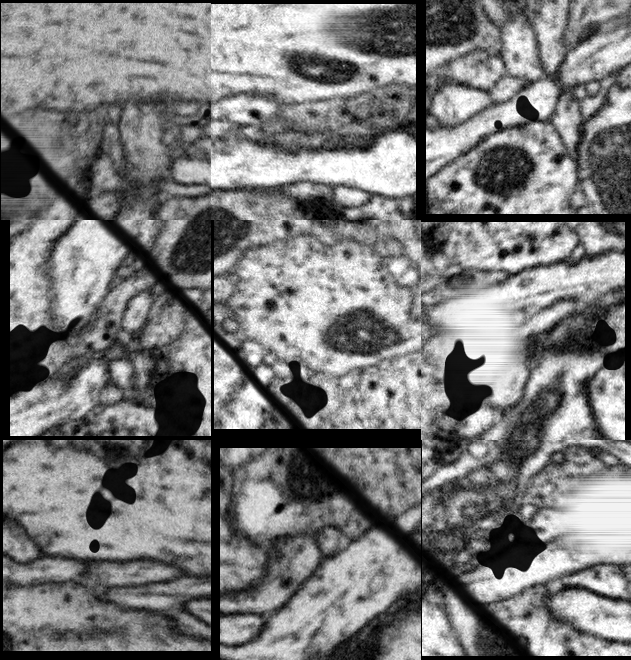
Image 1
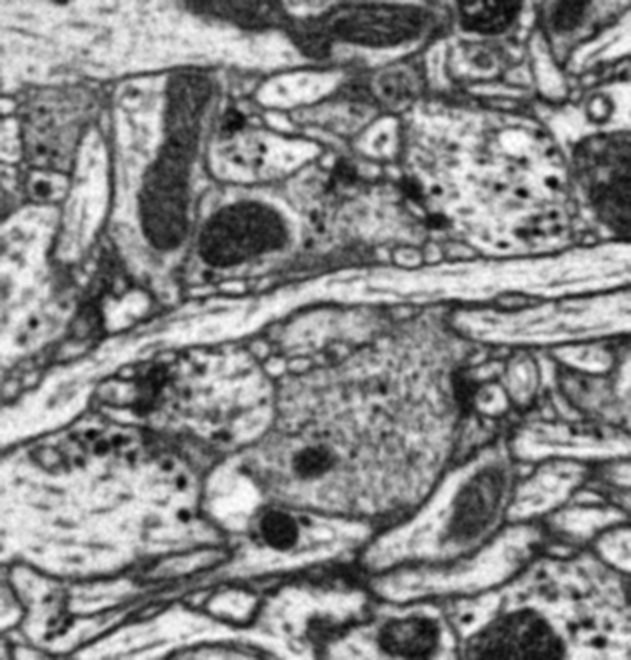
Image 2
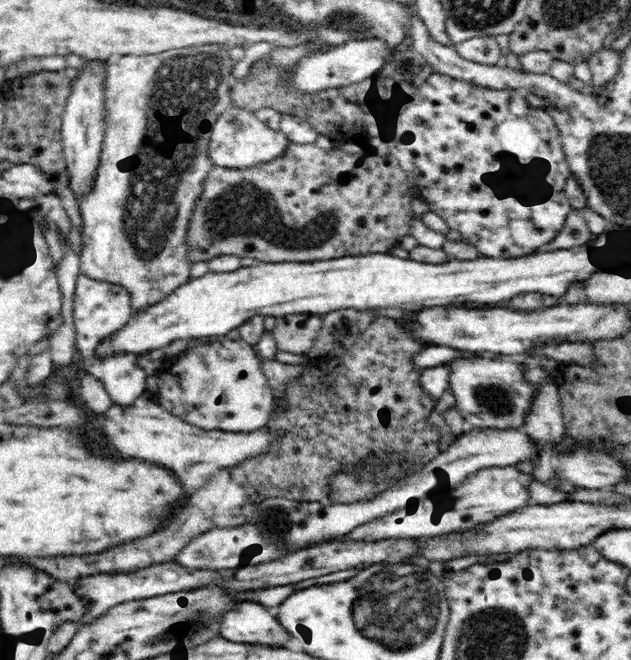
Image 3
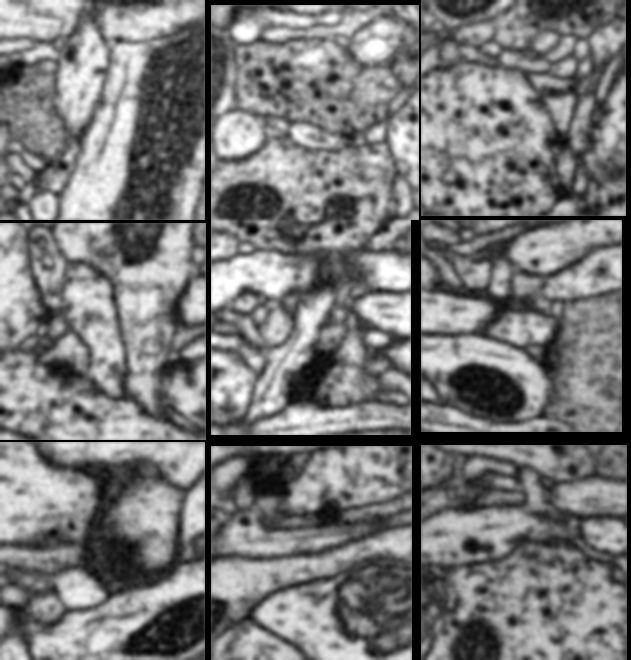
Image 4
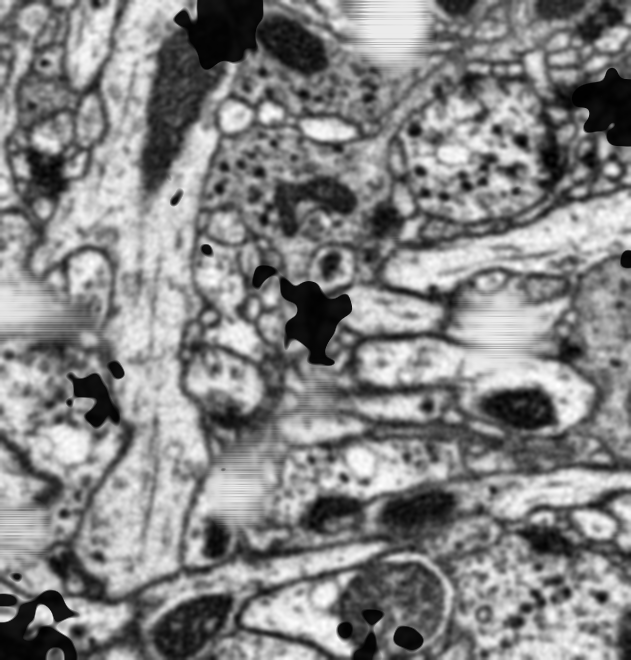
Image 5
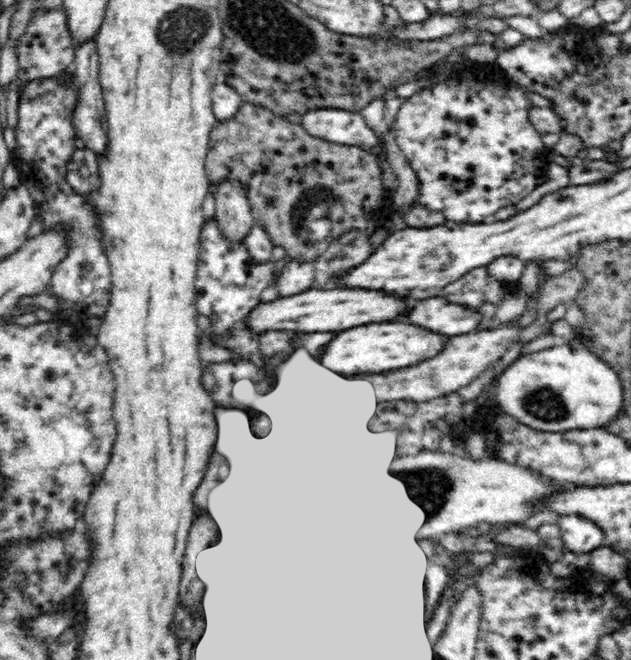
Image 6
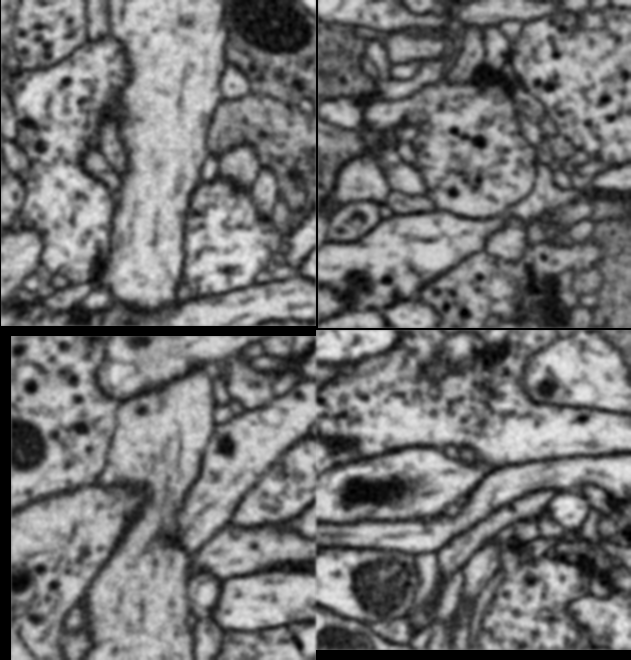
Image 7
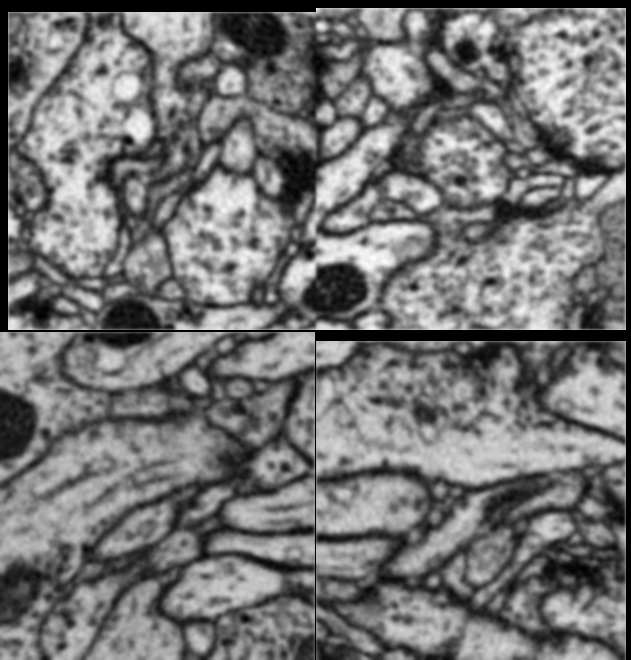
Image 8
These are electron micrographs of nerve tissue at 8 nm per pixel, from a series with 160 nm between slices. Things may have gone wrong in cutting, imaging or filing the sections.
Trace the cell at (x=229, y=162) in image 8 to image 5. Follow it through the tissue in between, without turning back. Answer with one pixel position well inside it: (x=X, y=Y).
(x=226, y=226)

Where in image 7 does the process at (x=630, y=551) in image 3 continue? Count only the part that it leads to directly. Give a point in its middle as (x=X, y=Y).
(x=570, y=509)

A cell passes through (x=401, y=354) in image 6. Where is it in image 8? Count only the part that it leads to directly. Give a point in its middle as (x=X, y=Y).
(x=298, y=348)

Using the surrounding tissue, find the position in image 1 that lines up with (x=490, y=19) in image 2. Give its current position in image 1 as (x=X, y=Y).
(x=502, y=11)

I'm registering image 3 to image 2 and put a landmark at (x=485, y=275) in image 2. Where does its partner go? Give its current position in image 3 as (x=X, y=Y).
(x=495, y=280)

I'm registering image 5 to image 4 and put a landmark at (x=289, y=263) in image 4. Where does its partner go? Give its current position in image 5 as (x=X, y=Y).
(x=292, y=262)

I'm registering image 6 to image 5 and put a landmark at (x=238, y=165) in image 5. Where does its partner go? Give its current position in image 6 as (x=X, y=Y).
(x=237, y=173)

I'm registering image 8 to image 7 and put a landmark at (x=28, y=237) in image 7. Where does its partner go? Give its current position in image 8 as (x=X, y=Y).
(x=36, y=249)

